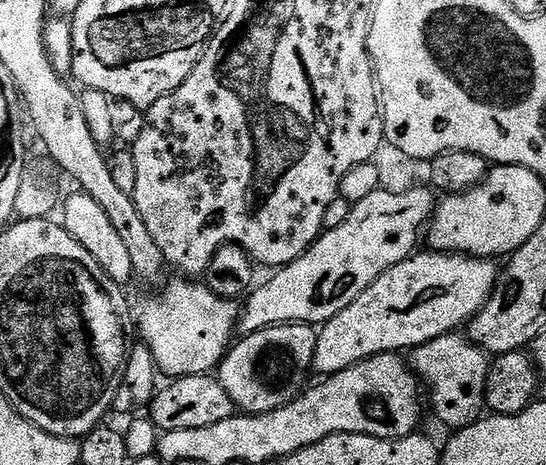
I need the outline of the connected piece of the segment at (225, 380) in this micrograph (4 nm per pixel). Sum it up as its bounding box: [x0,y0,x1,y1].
[218,324,317,416]

